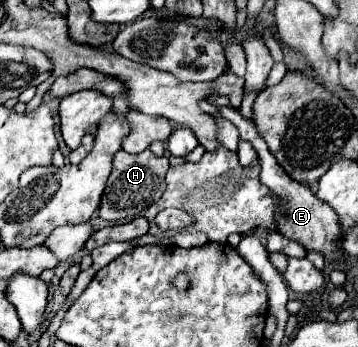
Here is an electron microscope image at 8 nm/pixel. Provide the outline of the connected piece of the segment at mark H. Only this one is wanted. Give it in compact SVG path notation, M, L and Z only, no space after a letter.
M149 149L143 153L137 153L137 155L131 155L127 151L117 151L113 157L113 171L107 179L107 187L101 197L99 217L107 219L107 221L141 217L147 211L147 207L153 205L165 191L167 169L169 169L169 159L157 157Z

